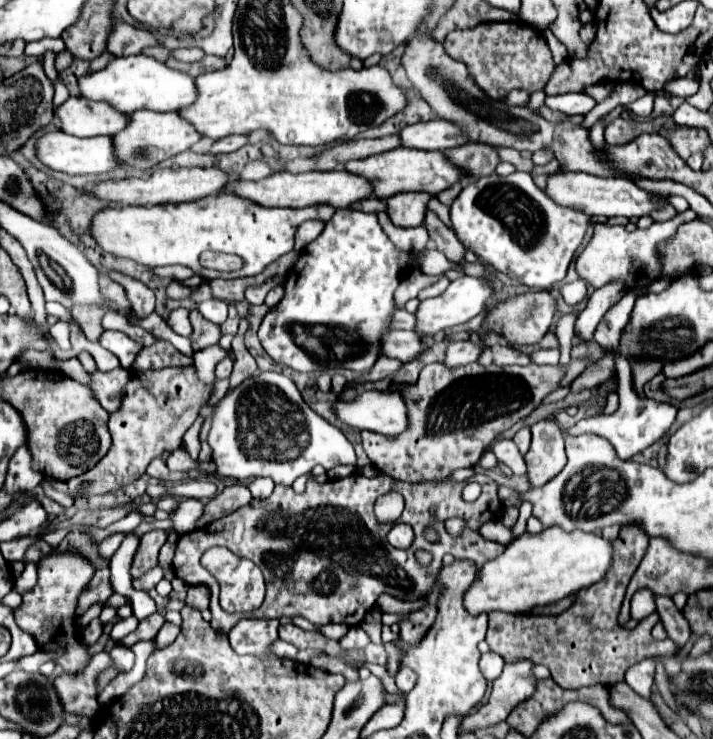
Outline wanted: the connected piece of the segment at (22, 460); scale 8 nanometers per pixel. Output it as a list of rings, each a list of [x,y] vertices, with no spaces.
[[[22,445],[20,451],[16,451],[14,457],[10,459],[4,489],[6,489],[8,493],[30,491],[30,489],[34,489],[36,485],[40,485],[42,479],[44,479],[44,477],[30,467],[30,451],[28,451],[26,445]]]

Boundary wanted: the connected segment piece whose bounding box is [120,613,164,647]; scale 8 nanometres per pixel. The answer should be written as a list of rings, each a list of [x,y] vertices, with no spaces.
[[[154,613],[154,615],[146,617],[146,619],[142,619],[140,625],[138,625],[138,629],[136,629],[134,633],[126,635],[126,637],[120,639],[120,641],[122,641],[126,647],[132,647],[132,645],[138,643],[138,641],[150,641],[150,639],[156,637],[156,633],[160,631],[162,625],[164,625],[164,617],[162,617],[160,613]]]

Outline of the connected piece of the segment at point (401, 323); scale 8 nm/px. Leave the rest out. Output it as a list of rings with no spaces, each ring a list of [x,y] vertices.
[[[396,309],[394,311],[394,319],[390,321],[392,329],[414,329],[416,317],[412,313],[408,313],[406,309]]]

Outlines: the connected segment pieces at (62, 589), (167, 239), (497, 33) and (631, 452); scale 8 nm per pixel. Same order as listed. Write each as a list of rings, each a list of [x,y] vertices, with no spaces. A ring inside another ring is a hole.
[[[52,553],[40,561],[36,587],[24,595],[22,605],[14,611],[14,619],[18,627],[28,631],[36,639],[40,649],[48,651],[66,645],[66,653],[56,661],[64,667],[66,673],[78,673],[90,661],[86,647],[82,647],[80,639],[76,637],[76,629],[70,619],[74,619],[78,595],[84,591],[92,575],[94,575],[94,567],[78,553]]]
[[[210,195],[206,199],[196,199],[196,201],[184,201],[184,203],[174,203],[174,205],[150,205],[150,207],[104,207],[102,211],[94,213],[90,235],[98,243],[98,247],[104,253],[110,253],[114,257],[124,257],[132,259],[140,265],[146,267],[160,267],[160,265],[184,265],[190,267],[196,275],[204,275],[206,279],[222,277],[222,279],[238,279],[238,277],[250,277],[256,273],[262,273],[266,265],[282,257],[284,253],[292,251],[294,247],[294,233],[300,223],[308,219],[322,219],[330,221],[334,215],[334,207],[330,205],[310,205],[304,209],[266,209],[260,207],[252,201],[240,199],[236,195]],[[202,251],[220,251],[220,253],[234,253],[244,259],[244,267],[240,271],[232,273],[218,273],[200,267],[200,253]]]
[[[494,21],[480,23],[474,29],[456,29],[446,35],[444,49],[452,59],[466,63],[474,83],[498,101],[502,101],[512,89],[524,89],[530,93],[540,91],[554,71],[552,53],[544,33],[524,21]]]
[[[614,359],[614,363],[618,363],[616,367],[616,377],[618,377],[618,389],[616,393],[620,393],[620,407],[614,415],[600,415],[600,417],[592,417],[592,419],[584,419],[578,421],[574,427],[570,427],[566,434],[578,436],[584,433],[594,433],[602,435],[604,439],[608,439],[618,455],[622,459],[632,459],[636,453],[642,453],[644,449],[648,449],[650,445],[654,445],[674,423],[676,417],[676,409],[668,403],[656,403],[652,399],[642,399],[636,395],[636,391],[632,389],[632,371],[630,371],[630,363],[628,359]]]

